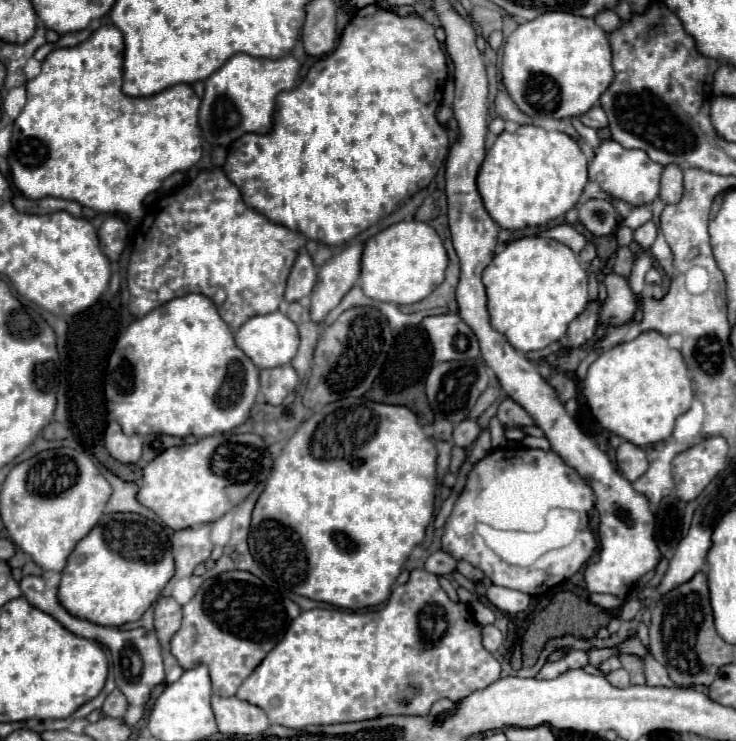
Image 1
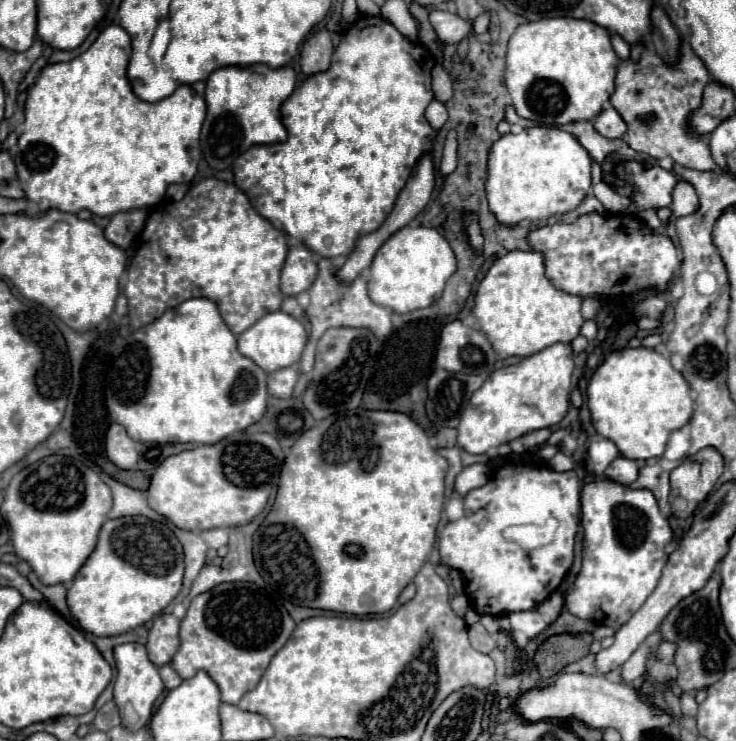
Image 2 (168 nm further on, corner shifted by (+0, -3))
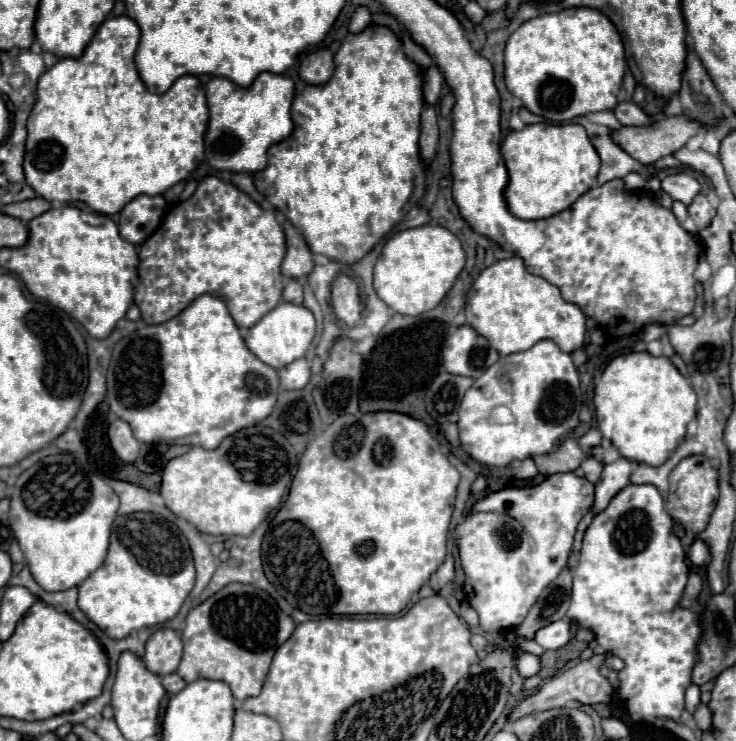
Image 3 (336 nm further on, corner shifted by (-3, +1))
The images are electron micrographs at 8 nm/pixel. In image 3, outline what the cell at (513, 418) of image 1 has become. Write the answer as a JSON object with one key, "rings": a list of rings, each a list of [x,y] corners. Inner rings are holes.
{"rings":[[[571,436],[561,442],[561,448],[549,452],[549,456],[533,456],[533,462],[537,464],[539,472],[545,476],[555,472],[571,472],[579,468],[581,460],[583,460],[583,450],[579,448],[577,440],[573,440]]]}

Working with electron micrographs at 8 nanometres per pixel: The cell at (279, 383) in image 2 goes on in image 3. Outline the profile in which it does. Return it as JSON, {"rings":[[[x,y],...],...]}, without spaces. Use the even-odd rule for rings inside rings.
{"rings":[[[299,358],[279,370],[279,380],[285,390],[301,390],[309,382],[309,378],[311,378],[311,370],[305,358]]]}

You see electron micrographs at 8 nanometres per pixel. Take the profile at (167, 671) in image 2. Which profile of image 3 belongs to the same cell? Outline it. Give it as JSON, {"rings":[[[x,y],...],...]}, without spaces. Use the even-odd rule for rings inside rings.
{"rings":[[[175,672],[163,676],[161,682],[163,682],[163,686],[165,686],[165,690],[167,690],[169,694],[175,694],[175,692],[179,692],[181,688],[185,688],[185,680],[183,680],[179,674],[175,674]]]}

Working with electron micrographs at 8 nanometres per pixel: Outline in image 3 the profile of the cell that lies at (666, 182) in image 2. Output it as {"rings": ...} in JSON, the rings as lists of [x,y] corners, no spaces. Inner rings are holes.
{"rings":[[[671,174],[671,176],[665,176],[661,180],[661,188],[673,198],[673,200],[679,200],[683,204],[691,204],[691,200],[695,198],[695,194],[699,194],[699,182],[691,176],[691,174]]]}

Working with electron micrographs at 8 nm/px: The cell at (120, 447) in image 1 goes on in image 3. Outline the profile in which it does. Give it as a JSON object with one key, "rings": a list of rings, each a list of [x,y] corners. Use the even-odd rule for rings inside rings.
{"rings":[[[115,420],[109,424],[109,442],[111,442],[111,448],[115,450],[115,454],[127,462],[127,464],[133,464],[137,460],[137,454],[139,454],[139,440],[133,436],[131,432],[131,426],[125,422],[125,420]]]}

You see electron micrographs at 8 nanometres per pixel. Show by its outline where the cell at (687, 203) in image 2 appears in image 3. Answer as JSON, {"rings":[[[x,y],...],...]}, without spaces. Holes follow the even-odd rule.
{"rings":[[[697,194],[693,198],[693,204],[689,204],[689,216],[697,222],[699,228],[705,228],[715,216],[715,208],[709,204],[709,200],[703,194]]]}

